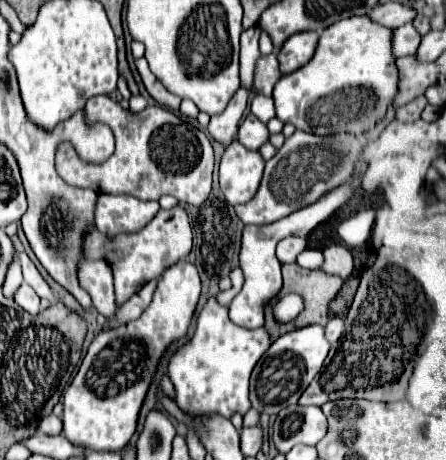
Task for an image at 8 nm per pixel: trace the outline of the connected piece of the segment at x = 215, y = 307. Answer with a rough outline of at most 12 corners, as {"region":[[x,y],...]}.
{"region":[[215,297],[169,359],[189,415],[249,411],[249,377],[269,349]]}

